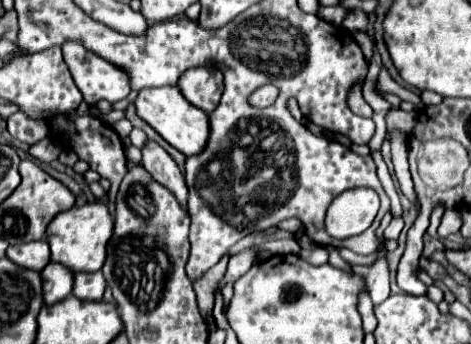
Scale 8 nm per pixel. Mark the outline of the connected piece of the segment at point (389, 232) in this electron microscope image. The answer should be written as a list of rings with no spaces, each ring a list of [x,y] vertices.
[[[396,217],[396,220],[391,220],[389,226],[385,229],[384,238],[386,240],[397,240],[402,229],[404,227],[404,221],[402,217]]]

